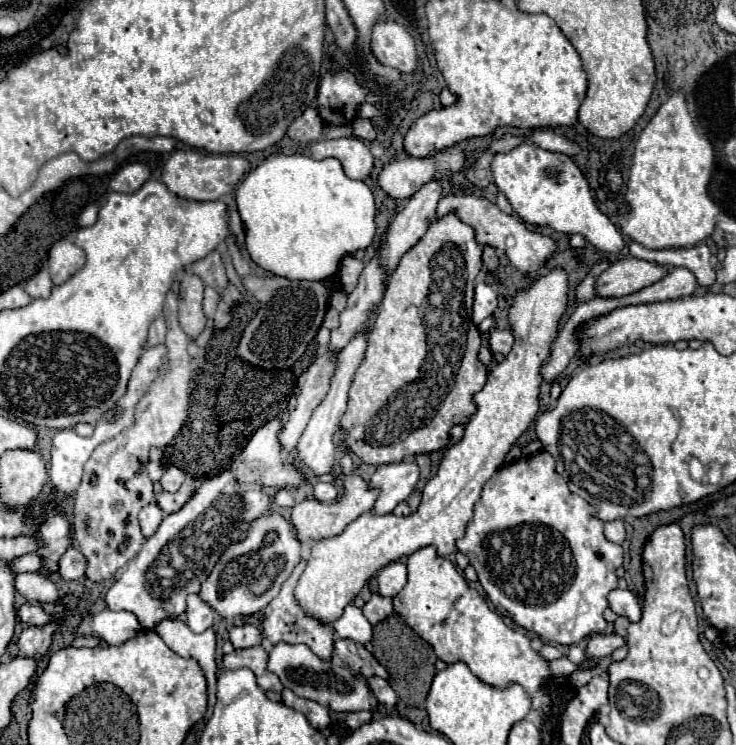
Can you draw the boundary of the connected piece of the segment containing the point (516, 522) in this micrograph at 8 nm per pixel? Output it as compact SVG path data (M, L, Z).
M541 450L541 452L537 452L531 458L519 458L515 462L509 462L507 466L499 468L493 474L493 478L485 484L485 490L481 494L481 502L477 502L475 514L473 514L471 522L467 524L463 538L459 538L455 542L455 546L457 546L457 552L461 552L461 554L465 554L469 558L469 564L475 568L477 578L479 578L481 586L485 588L485 594L487 594L487 598L491 600L491 604L495 606L497 612L501 612L503 616L507 614L517 626L521 626L521 628L525 628L529 632L535 632L537 636L541 636L541 640L571 646L571 644L579 644L583 638L587 638L591 634L601 634L605 630L607 622L603 618L603 612L609 606L607 596L609 596L611 590L617 588L617 574L615 572L623 564L623 548L619 544L613 544L613 542L609 542L605 538L605 534L603 534L603 522L595 516L595 512L597 512L597 506L593 506L587 500L583 500L581 496L573 494L569 490L567 482L561 478L561 474L557 474L557 470L555 470L555 458L549 452Z

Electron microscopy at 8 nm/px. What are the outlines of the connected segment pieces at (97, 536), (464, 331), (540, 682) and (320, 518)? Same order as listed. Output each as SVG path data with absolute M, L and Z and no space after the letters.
M167 294L163 306L163 318L167 320L167 338L165 338L165 362L159 378L149 386L135 408L135 422L131 428L125 428L115 438L103 442L95 448L91 458L85 464L83 482L75 496L73 510L73 532L79 544L79 552L87 560L87 578L93 582L107 582L123 568L129 560L141 550L145 536L141 534L137 514L143 506L155 500L153 484L147 476L149 450L165 448L175 434L181 430L189 412L189 390L191 390L191 356L187 352L189 338L181 330L177 320L177 296Z
M449 212L443 218L435 218L429 222L429 228L425 232L425 236L403 254L399 266L395 268L395 272L389 278L389 284L385 288L385 296L375 320L375 326L369 334L369 348L365 352L365 358L361 362L361 366L357 368L355 380L351 384L349 390L349 406L347 412L341 420L341 428L345 430L345 440L343 440L343 448L351 450L353 454L357 454L365 464L373 464L373 466L381 466L381 464L391 464L391 462L401 462L405 456L415 456L415 454L425 454L425 452L433 452L439 450L443 446L449 444L449 430L457 424L467 424L469 418L475 414L477 406L473 402L473 394L477 390L481 390L481 386L487 380L487 366L477 358L479 348L481 348L481 336L477 326L471 320L471 306L473 306L473 280L481 270L481 252L483 246L477 244L475 240L475 228L471 228L469 224L461 222L453 212Z
M433 546L421 548L407 558L407 586L393 598L395 612L403 622L431 644L437 658L447 664L465 662L477 678L491 686L519 682L531 696L531 708L543 718L551 712L547 682L555 680L549 662L541 658L525 634L505 626L501 616L489 610L487 602L473 590L455 564L437 556Z
M355 474L345 476L341 496L331 506L317 500L303 500L291 508L291 522L293 522L293 528L297 530L297 538L301 538L301 542L309 542L309 540L321 540L321 538L341 534L341 530L345 530L349 522L365 514L365 510L373 510L377 496L379 496L379 490L371 488L363 476L355 476Z

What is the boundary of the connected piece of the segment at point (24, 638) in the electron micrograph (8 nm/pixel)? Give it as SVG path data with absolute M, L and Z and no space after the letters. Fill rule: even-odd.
M53 616L49 624L45 626L29 626L21 632L19 636L19 654L33 654L33 658L41 658L47 648L51 646L51 640L53 640L53 634L59 630L61 626L61 618Z

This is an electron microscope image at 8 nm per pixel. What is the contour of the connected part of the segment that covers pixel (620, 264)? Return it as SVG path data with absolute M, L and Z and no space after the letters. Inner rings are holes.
M623 258L613 262L597 280L597 292L605 298L619 298L633 292L639 292L657 280L661 280L667 270L661 264L639 260L639 258Z

